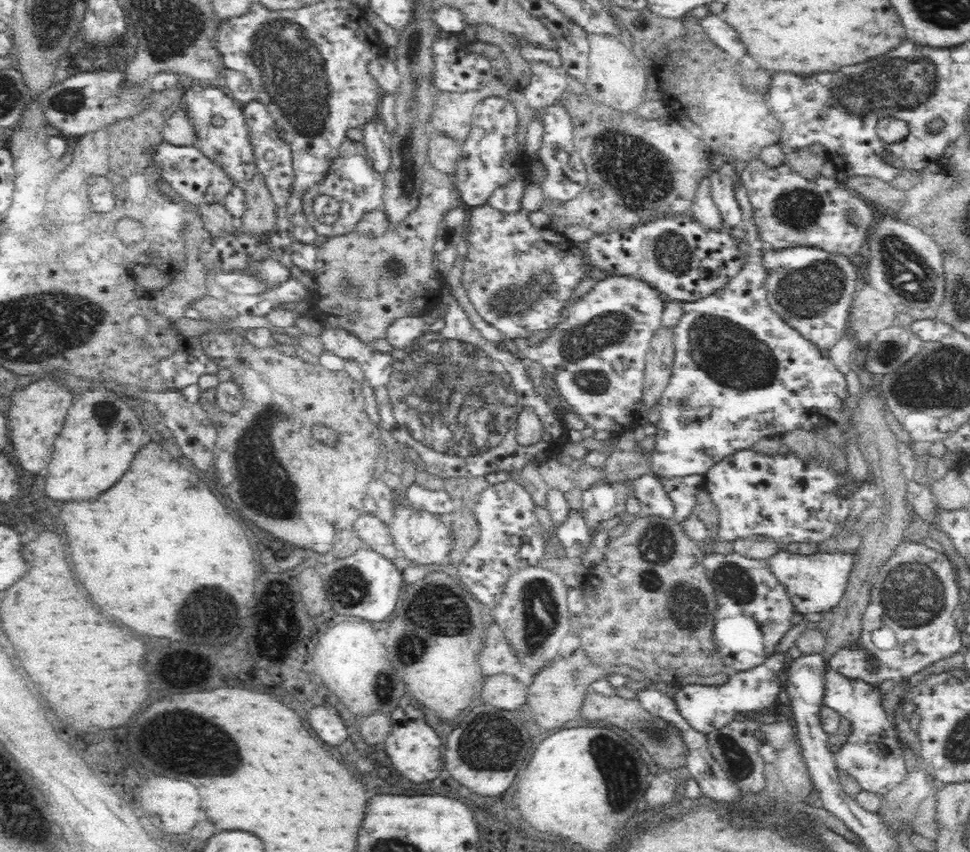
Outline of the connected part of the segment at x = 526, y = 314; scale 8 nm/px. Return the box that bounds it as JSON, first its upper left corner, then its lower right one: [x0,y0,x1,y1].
[461,203,590,336]

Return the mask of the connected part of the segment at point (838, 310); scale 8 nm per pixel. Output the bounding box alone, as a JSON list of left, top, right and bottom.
[762,246,862,350]

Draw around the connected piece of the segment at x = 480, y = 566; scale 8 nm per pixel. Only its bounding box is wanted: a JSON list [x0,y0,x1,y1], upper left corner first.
[458,480,546,609]

